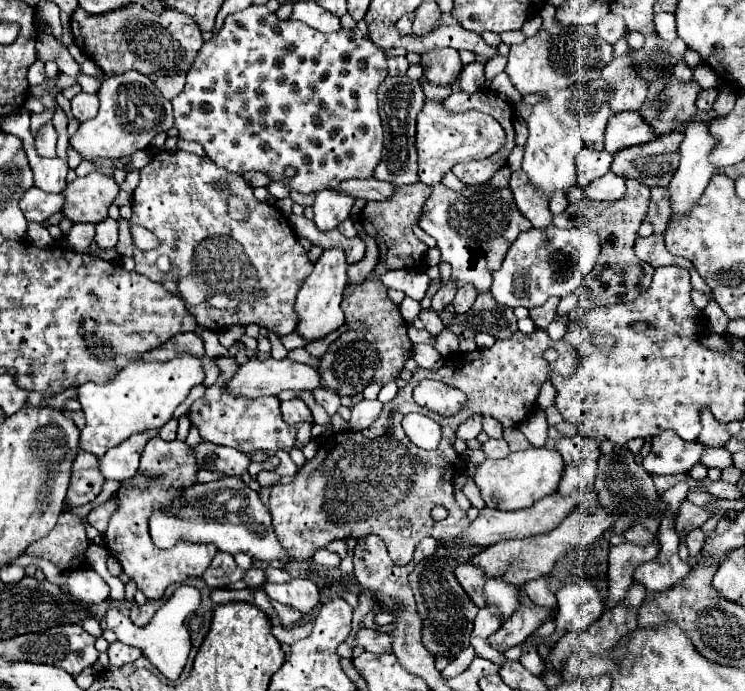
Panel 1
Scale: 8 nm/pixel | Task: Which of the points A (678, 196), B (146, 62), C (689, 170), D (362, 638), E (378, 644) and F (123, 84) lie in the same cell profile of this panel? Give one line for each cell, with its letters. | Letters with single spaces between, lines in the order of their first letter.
A C
B
D E
F

